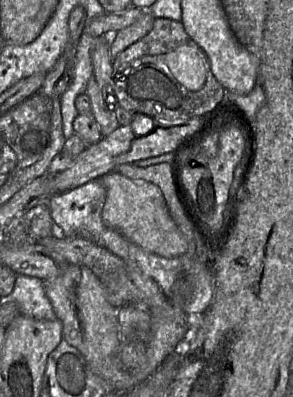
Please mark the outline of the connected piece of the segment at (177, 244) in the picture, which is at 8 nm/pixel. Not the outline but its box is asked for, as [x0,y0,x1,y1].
[101,171,188,258]

